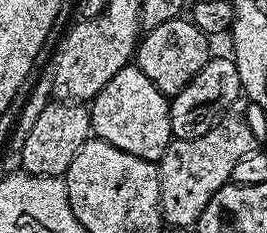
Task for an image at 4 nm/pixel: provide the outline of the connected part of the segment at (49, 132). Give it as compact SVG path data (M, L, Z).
M51 101L34 118L26 139L22 142L22 166L27 174L36 177L62 178L68 172L76 152L85 142L91 141L90 111L77 101Z

